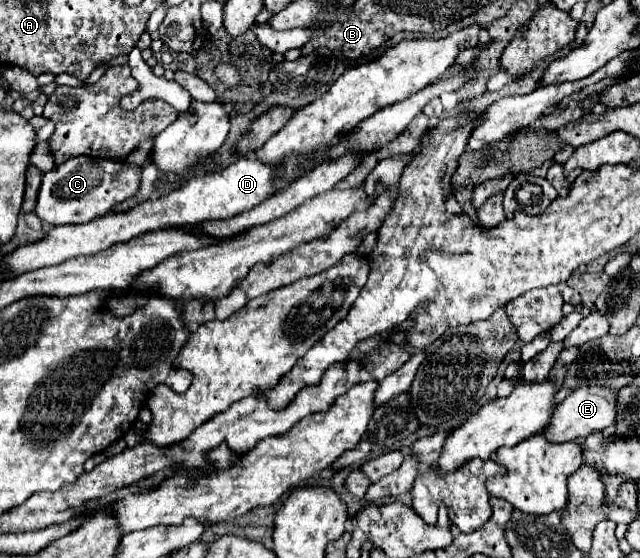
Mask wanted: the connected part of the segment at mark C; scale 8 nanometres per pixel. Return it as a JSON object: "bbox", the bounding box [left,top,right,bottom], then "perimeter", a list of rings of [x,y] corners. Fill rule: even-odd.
{"bbox":[34,156,140,226],"perimeter":[[[74,156],[44,174],[34,212],[48,226],[90,222],[110,212],[112,206],[124,202],[126,198],[132,198],[140,190],[140,182],[140,164],[132,164],[126,160],[96,160],[88,156]]]}

